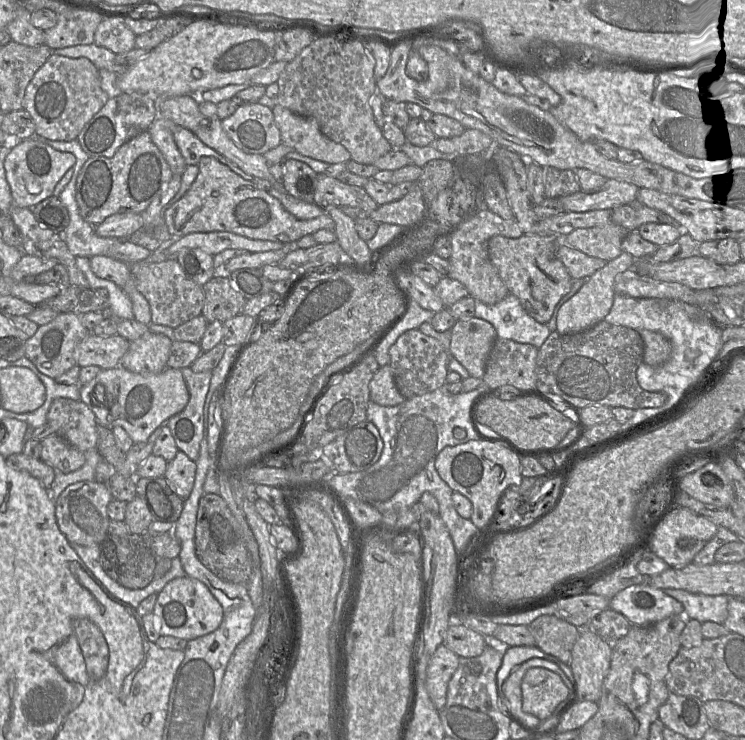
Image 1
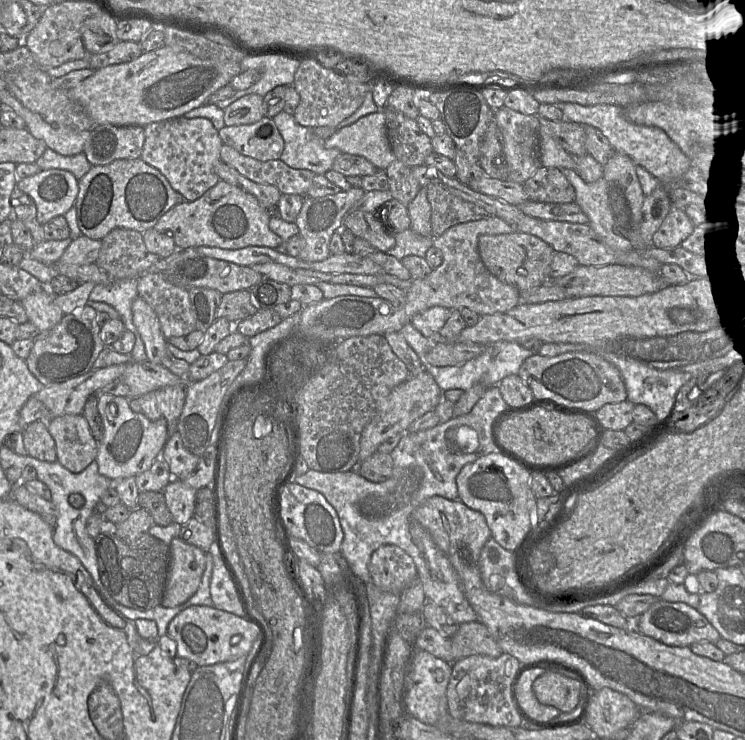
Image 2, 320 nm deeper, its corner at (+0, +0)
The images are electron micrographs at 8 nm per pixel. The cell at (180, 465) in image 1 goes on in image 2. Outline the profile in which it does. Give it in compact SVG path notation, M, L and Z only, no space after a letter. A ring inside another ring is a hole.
M173 478L166 485L163 494L173 522L184 525L194 517L196 492L183 479Z

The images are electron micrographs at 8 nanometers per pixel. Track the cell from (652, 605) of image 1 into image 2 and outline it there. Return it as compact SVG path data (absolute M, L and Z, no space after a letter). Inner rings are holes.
M659 599L637 620L632 622L640 633L669 646L690 647L693 643L701 641L715 644L721 638L720 633L698 609L682 602L669 602Z

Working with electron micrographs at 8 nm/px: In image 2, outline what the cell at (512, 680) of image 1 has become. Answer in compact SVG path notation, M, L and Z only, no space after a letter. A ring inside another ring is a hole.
M558 667L525 668L517 684L513 687L514 698L520 711L538 720L556 719L563 713L554 706L540 703L533 692L532 685L535 679L548 671L558 672Z

